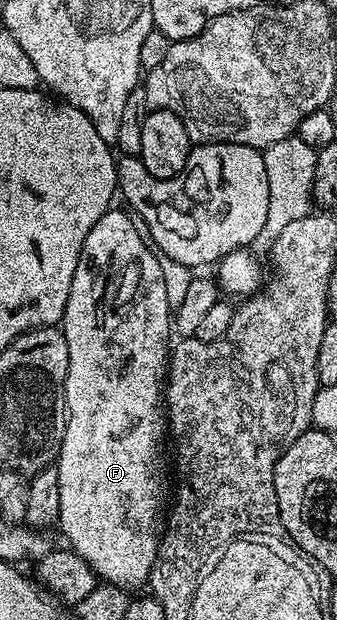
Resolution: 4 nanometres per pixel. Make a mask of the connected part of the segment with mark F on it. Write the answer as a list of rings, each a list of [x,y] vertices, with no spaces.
[[[117,208],[109,209],[95,224],[95,228],[91,228],[91,232],[87,232],[87,240],[83,240],[83,248],[79,252],[79,264],[75,268],[75,280],[71,280],[71,296],[67,296],[67,308],[65,309],[65,317],[63,319],[63,329],[65,332],[65,339],[67,340],[67,356],[69,357],[67,380],[65,381],[65,413],[67,417],[65,419],[65,435],[61,441],[61,452],[57,456],[55,465],[59,472],[59,527],[61,526],[62,532],[65,533],[66,540],[69,541],[66,543],[68,543],[75,553],[79,556],[83,556],[83,560],[87,560],[87,564],[91,564],[91,568],[96,572],[98,579],[100,579],[102,583],[110,586],[122,586],[123,589],[132,591],[134,589],[133,586],[144,587],[146,583],[148,583],[149,573],[157,559],[157,545],[161,543],[163,527],[167,521],[167,502],[165,506],[165,454],[161,451],[161,445],[163,445],[164,442],[167,442],[167,418],[163,413],[163,391],[167,381],[167,367],[169,365],[169,355],[171,353],[171,341],[169,342],[169,338],[171,339],[171,307],[167,300],[167,287],[163,284],[163,271],[159,268],[157,254],[151,249],[146,235],[139,229],[138,223],[134,221],[124,209],[122,210],[123,211],[117,210]]]

